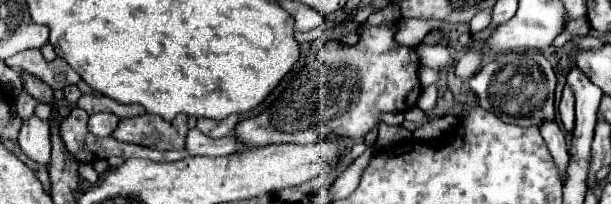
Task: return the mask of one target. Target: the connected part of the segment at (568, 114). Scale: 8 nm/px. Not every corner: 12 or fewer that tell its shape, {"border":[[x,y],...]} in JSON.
{"border":[[563,89],[559,117],[567,131],[575,127],[573,91]]}

